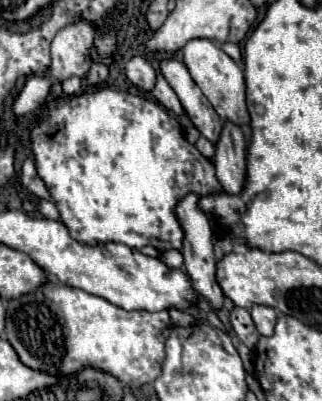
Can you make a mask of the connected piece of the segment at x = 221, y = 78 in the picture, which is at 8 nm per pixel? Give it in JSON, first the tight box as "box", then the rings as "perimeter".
{"box":[183,40,249,126],"perimeter":[[[191,40],[183,48],[183,62],[195,80],[195,84],[201,88],[201,92],[207,96],[215,112],[221,120],[231,120],[237,126],[249,124],[249,112],[245,104],[245,78],[241,68],[211,40]]]}

